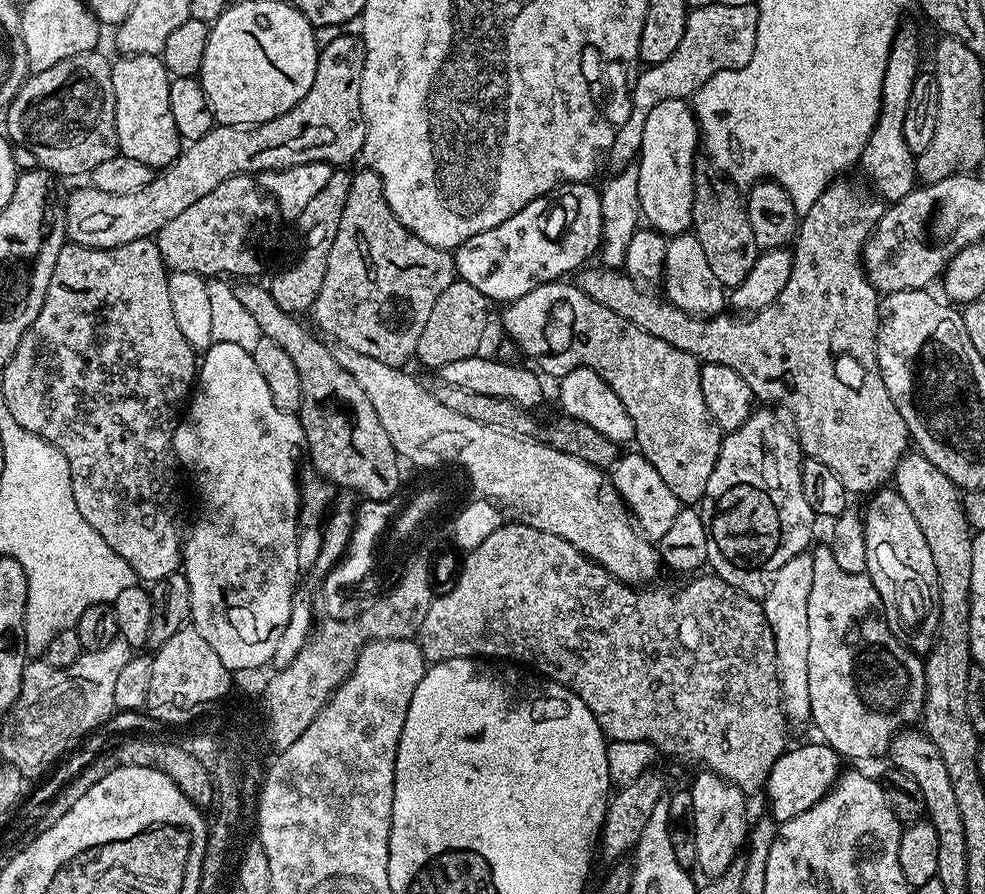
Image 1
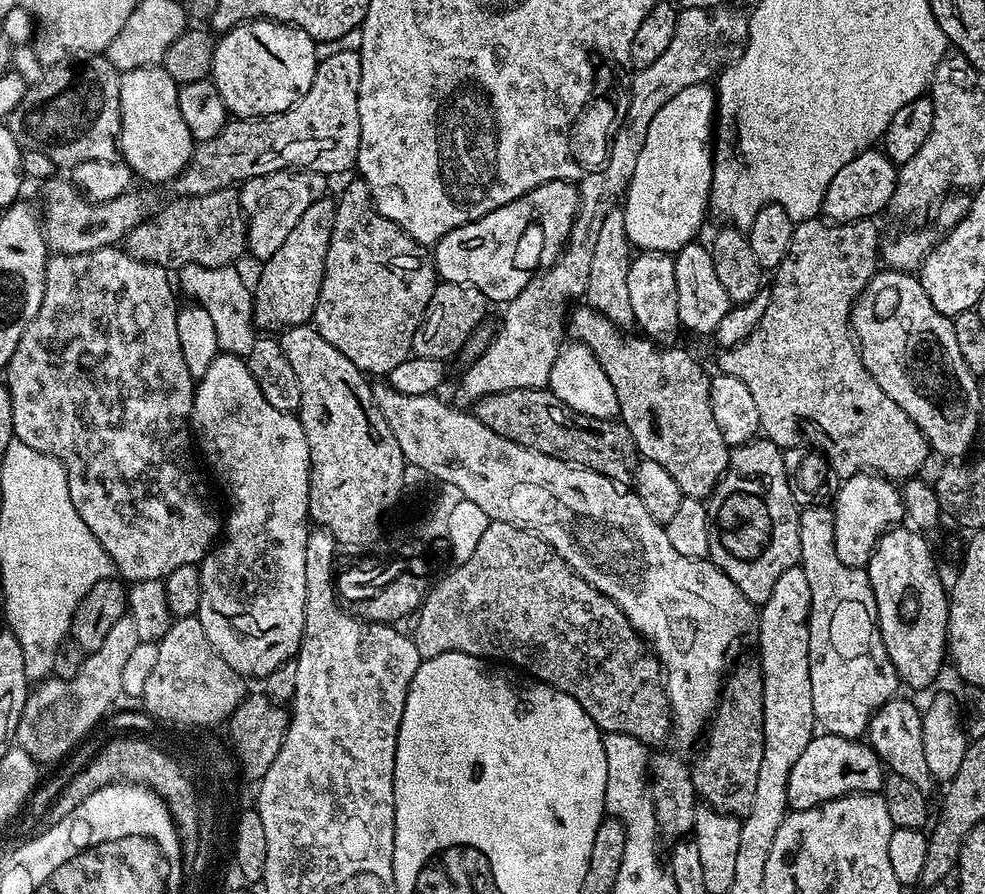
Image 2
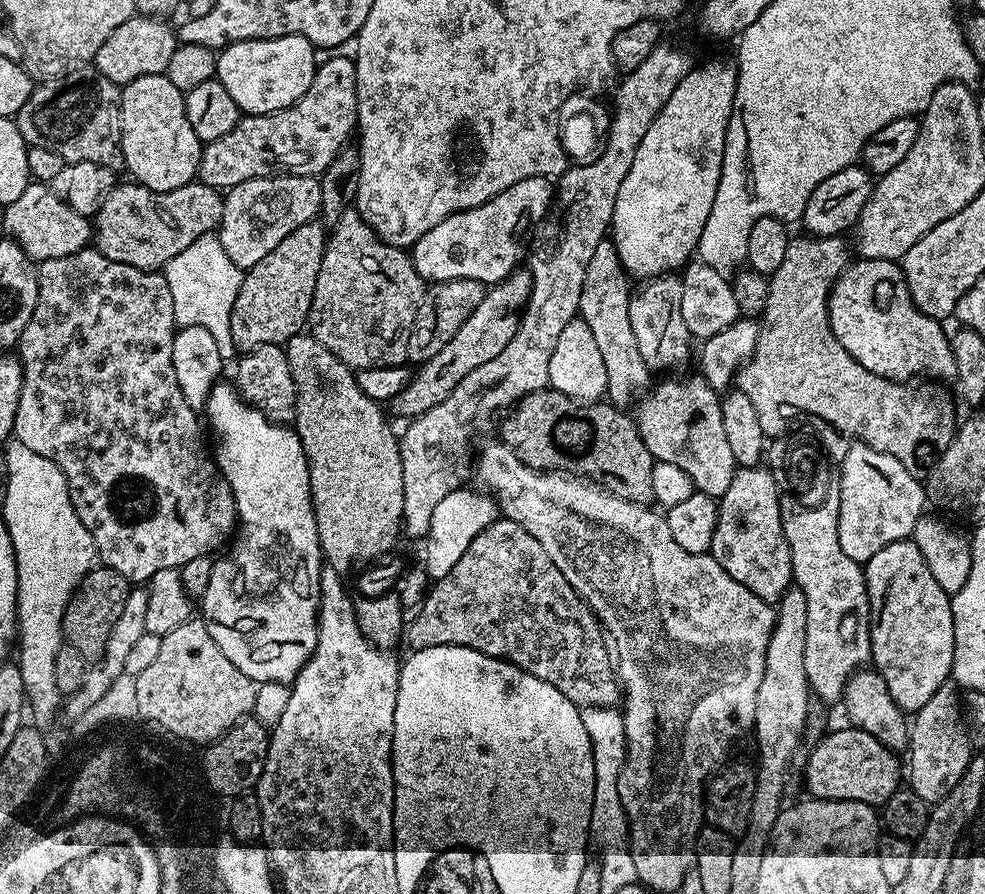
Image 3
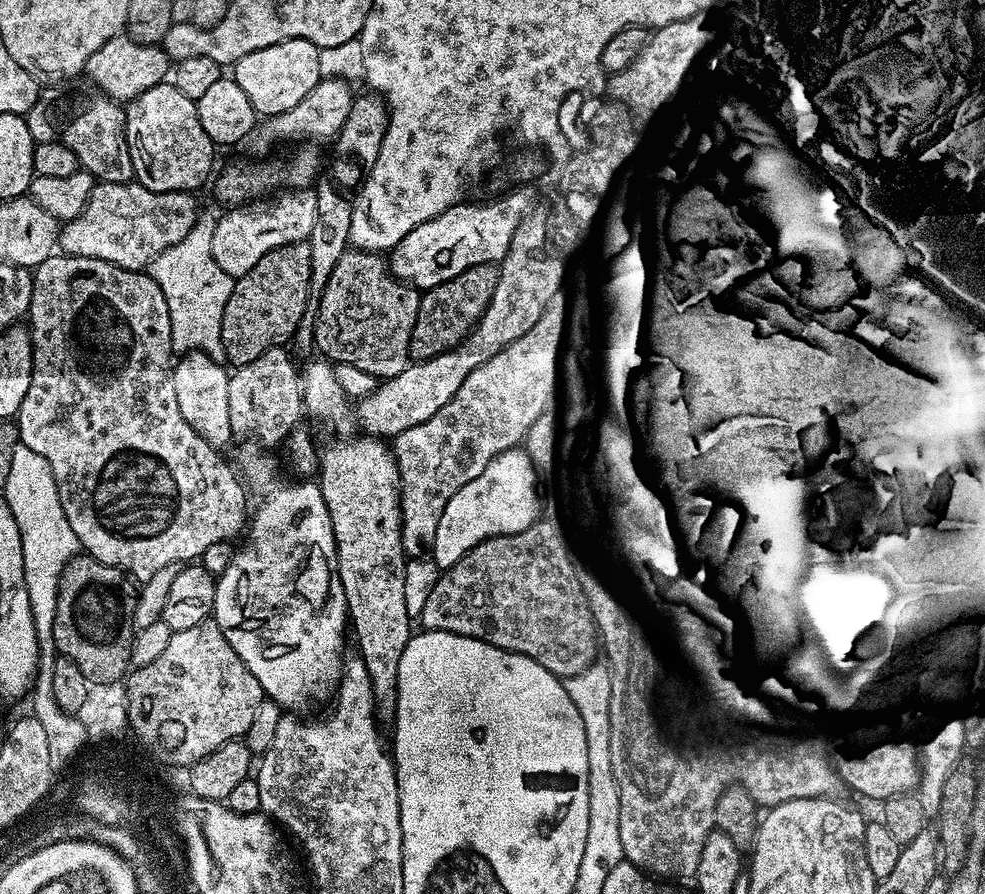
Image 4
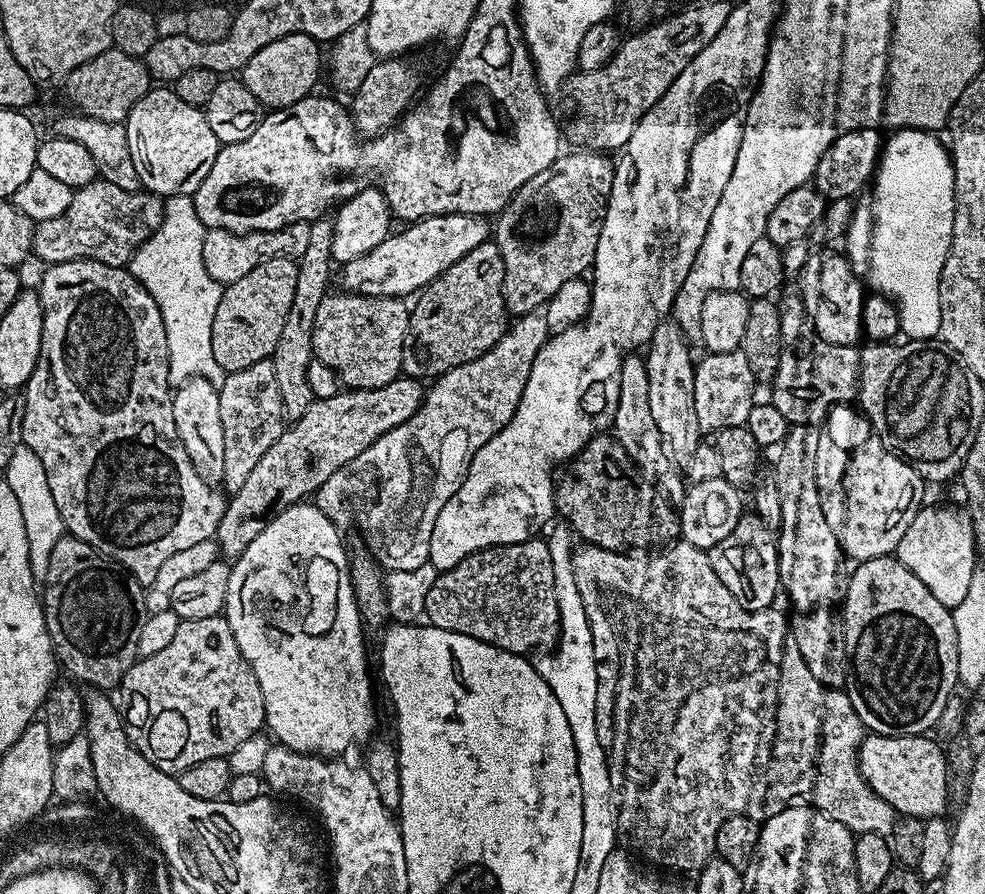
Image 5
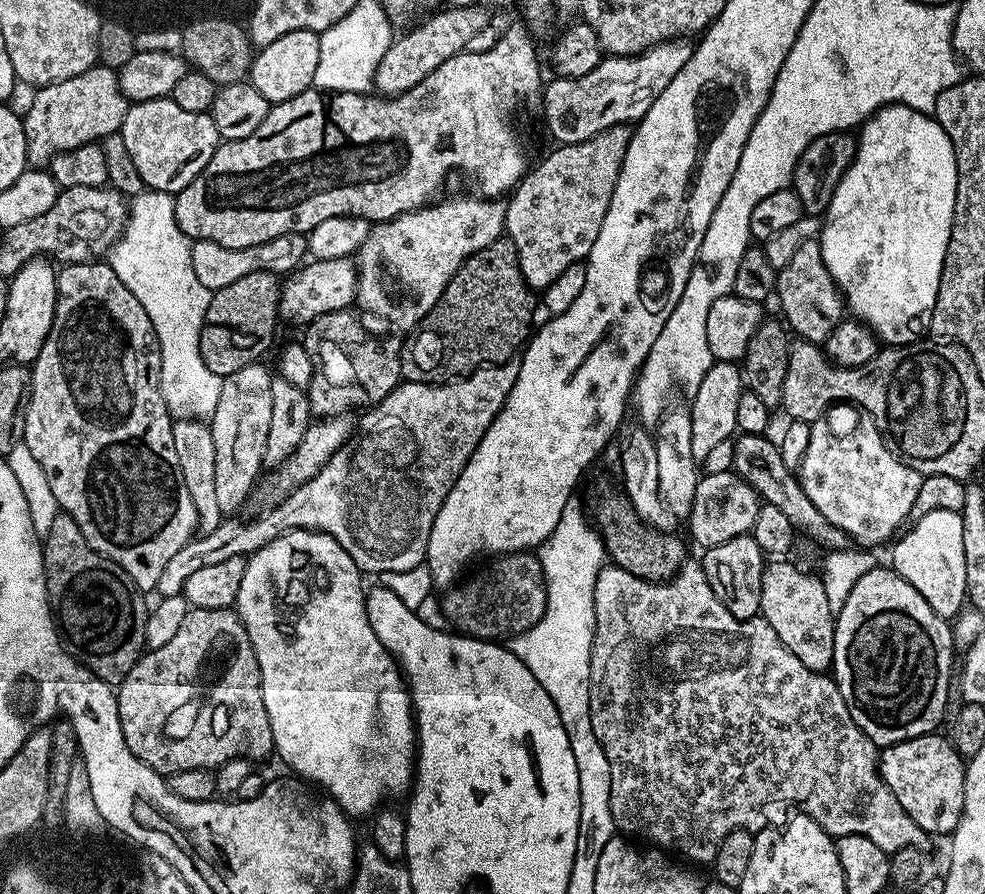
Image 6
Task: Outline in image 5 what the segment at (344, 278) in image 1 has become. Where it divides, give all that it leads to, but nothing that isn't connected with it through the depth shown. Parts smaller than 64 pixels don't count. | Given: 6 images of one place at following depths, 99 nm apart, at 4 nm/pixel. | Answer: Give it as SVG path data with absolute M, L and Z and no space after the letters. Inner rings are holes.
M343 290L334 292L325 294L322 302L318 302L318 314L312 331L313 357L326 362L326 366L336 372L345 389L386 386L402 372L402 350L408 329L409 305L394 296L362 296L359 292Z

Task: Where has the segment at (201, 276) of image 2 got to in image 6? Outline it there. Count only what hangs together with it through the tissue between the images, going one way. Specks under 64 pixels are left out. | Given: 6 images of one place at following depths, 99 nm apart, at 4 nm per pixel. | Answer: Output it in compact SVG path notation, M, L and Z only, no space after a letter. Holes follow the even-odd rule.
M145 190L131 197L128 204L128 225L124 233L107 253L106 262L122 278L122 286L142 302L142 310L150 318L160 347L160 393L173 417L182 420L207 421L218 406L218 394L222 394L222 378L206 366L200 353L200 335L206 318L206 310L212 301L212 293L194 274L190 262L192 241L176 221L176 202L173 193Z

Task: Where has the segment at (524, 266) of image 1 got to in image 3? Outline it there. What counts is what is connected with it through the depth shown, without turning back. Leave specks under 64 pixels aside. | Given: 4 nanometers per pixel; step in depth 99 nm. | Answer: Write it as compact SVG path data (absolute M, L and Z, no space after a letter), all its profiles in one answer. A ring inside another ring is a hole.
M549 177L522 178L522 182L514 182L514 186L502 190L490 202L450 214L434 230L426 230L410 249L412 264L426 282L470 278L485 286L496 284L521 267L524 239L532 224L547 214L551 204L554 204L554 184Z

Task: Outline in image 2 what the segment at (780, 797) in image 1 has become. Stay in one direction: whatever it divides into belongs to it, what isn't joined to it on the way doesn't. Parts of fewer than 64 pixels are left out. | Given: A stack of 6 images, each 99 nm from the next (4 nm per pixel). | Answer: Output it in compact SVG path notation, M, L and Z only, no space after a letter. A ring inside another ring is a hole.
M827 734L813 735L811 742L802 750L798 762L794 762L794 770L790 770L790 782L786 786L786 798L791 811L801 812L817 808L819 804L825 804L828 800L837 800L840 796L853 794L876 794L883 789L886 779L886 769L880 763L880 755L875 752L871 744L863 739L842 738Z

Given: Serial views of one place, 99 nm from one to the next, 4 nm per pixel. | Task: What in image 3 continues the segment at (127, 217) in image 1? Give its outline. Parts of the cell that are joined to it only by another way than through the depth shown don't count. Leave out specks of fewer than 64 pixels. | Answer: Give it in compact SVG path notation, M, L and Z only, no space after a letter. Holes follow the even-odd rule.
M352 56L334 57L317 67L314 82L310 82L310 90L302 94L297 104L265 116L241 115L230 134L222 134L222 138L204 144L200 154L199 183L227 190L238 186L238 182L273 173L319 177L334 162L336 156L344 151L349 143L347 140L351 136L353 139L356 127L356 61ZM29 182L22 195L3 209L4 228L9 237L34 262L50 258L66 258L66 254L81 252L94 240L94 224L89 217L78 214L44 182Z

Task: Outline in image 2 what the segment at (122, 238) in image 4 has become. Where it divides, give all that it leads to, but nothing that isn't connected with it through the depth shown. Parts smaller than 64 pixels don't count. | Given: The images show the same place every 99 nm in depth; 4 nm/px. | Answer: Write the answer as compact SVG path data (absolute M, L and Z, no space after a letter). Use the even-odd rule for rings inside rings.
M235 187L214 190L205 196L172 198L165 208L159 208L124 237L123 247L134 258L169 270L179 270L188 264L223 268L245 255L248 226L244 223L244 211L240 208Z

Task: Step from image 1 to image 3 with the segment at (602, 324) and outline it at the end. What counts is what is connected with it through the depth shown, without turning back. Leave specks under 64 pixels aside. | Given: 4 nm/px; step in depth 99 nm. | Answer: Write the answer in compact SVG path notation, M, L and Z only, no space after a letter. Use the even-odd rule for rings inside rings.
M693 374L688 381L668 379L672 378L661 379L664 381L658 386L656 384L644 396L649 395L641 402L640 413L635 413L636 429L640 431L642 442L646 442L653 461L674 462L674 466L686 470L695 491L718 498L726 494L726 490L730 490L730 482L738 470L734 454L730 451L729 444L726 443L726 430L722 427L721 393L715 392L699 374Z

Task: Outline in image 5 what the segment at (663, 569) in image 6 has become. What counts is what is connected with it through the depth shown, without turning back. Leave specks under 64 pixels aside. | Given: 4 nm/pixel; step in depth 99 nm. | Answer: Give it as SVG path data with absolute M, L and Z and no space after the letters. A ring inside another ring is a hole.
M612 434L594 436L564 470L554 484L556 510L581 541L611 552L626 552L671 546L681 539L677 509L637 468Z

